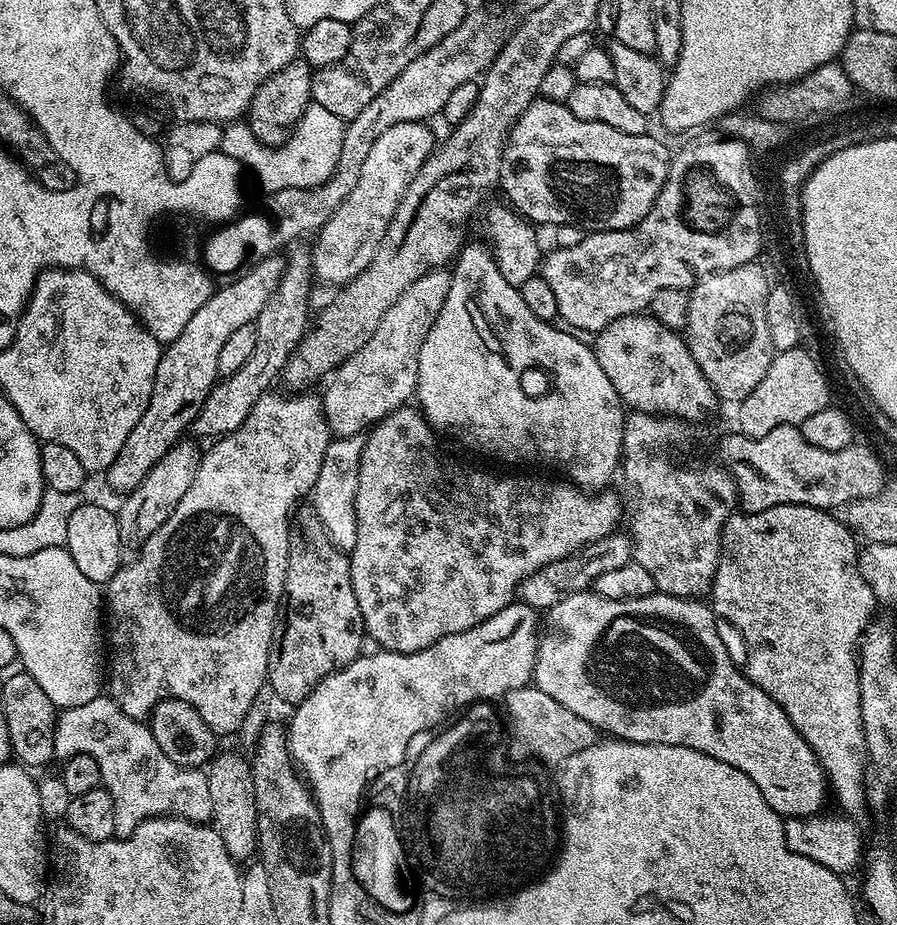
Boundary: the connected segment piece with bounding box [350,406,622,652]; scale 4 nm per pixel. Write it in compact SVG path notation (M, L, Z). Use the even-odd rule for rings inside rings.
M405 406L394 410L385 420L380 421L367 433L362 462L358 468L358 494L356 495L356 521L358 522L358 542L354 542L354 550L350 554L352 565L350 576L354 582L354 596L358 598L358 610L362 610L362 622L367 639L385 652L417 652L426 650L434 642L450 634L462 634L462 630L470 630L486 618L498 614L507 604L517 599L520 583L534 570L542 570L542 566L550 566L550 562L558 562L588 544L598 542L598 538L606 538L617 531L622 524L622 500L612 490L600 490L589 494L571 482L560 480L543 480L540 476L491 476L488 472L468 473L456 464L447 464L440 460L440 444L437 433L425 418L424 413L416 406Z

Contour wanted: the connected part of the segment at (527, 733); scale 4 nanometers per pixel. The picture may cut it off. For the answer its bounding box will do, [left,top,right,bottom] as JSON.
[502,686,598,759]

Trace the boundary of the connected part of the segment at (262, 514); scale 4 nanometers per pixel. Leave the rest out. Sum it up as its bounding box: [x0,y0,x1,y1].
[106,390,334,738]

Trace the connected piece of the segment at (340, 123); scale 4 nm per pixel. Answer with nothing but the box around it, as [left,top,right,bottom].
[219,103,345,193]

